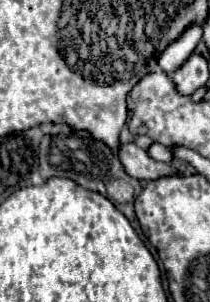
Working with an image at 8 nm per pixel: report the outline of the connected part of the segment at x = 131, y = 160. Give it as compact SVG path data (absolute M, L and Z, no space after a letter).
M133 142L121 144L117 156L119 156L125 172L129 176L137 178L137 180L147 180L149 182L149 180L173 174L173 170L171 170L169 164L153 160L145 150L141 150L139 146L135 146Z

